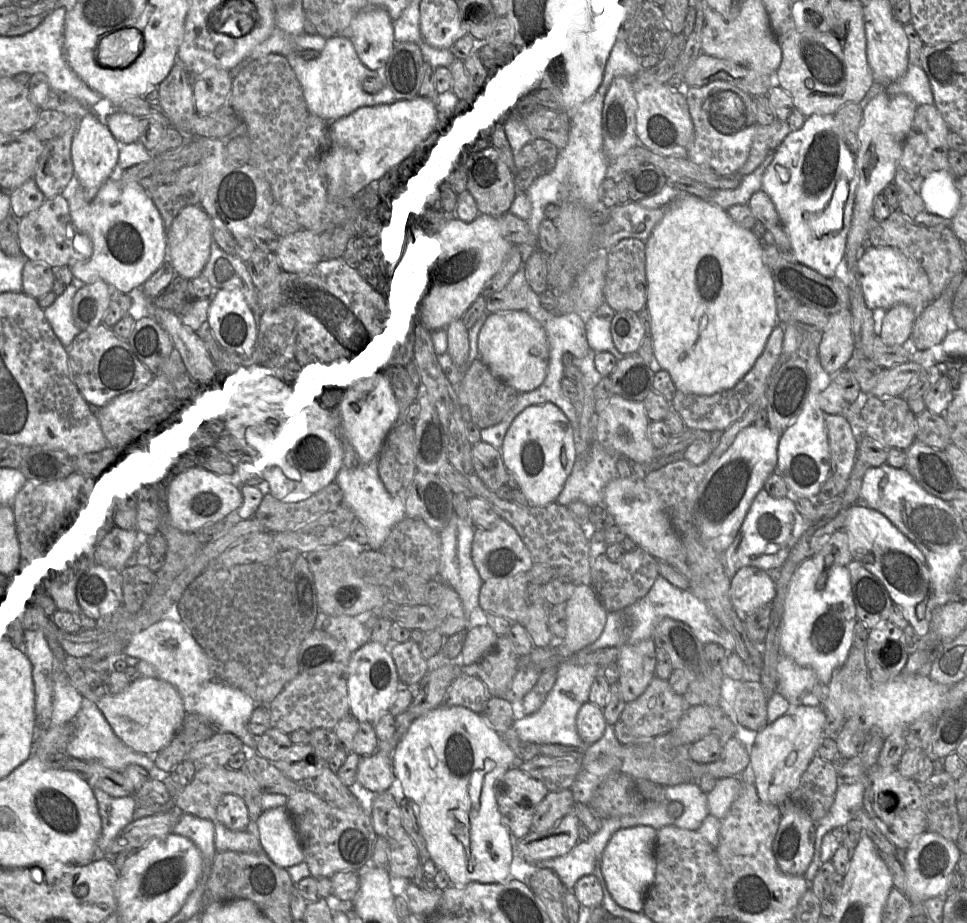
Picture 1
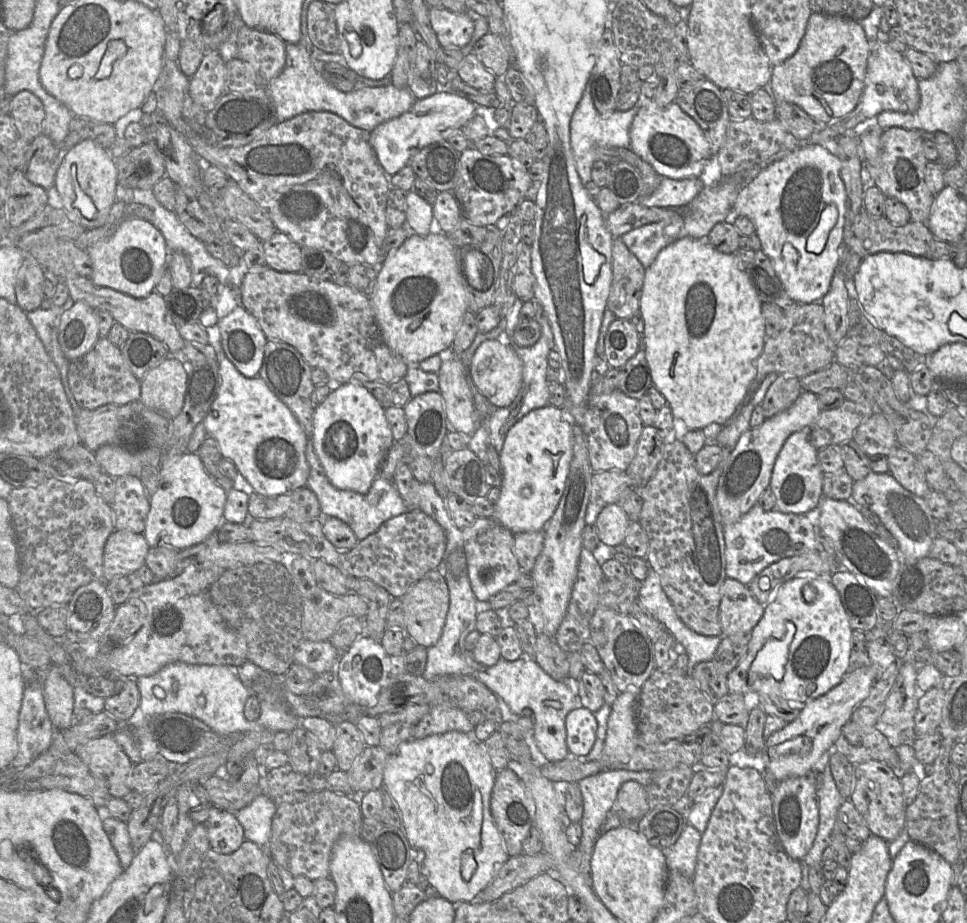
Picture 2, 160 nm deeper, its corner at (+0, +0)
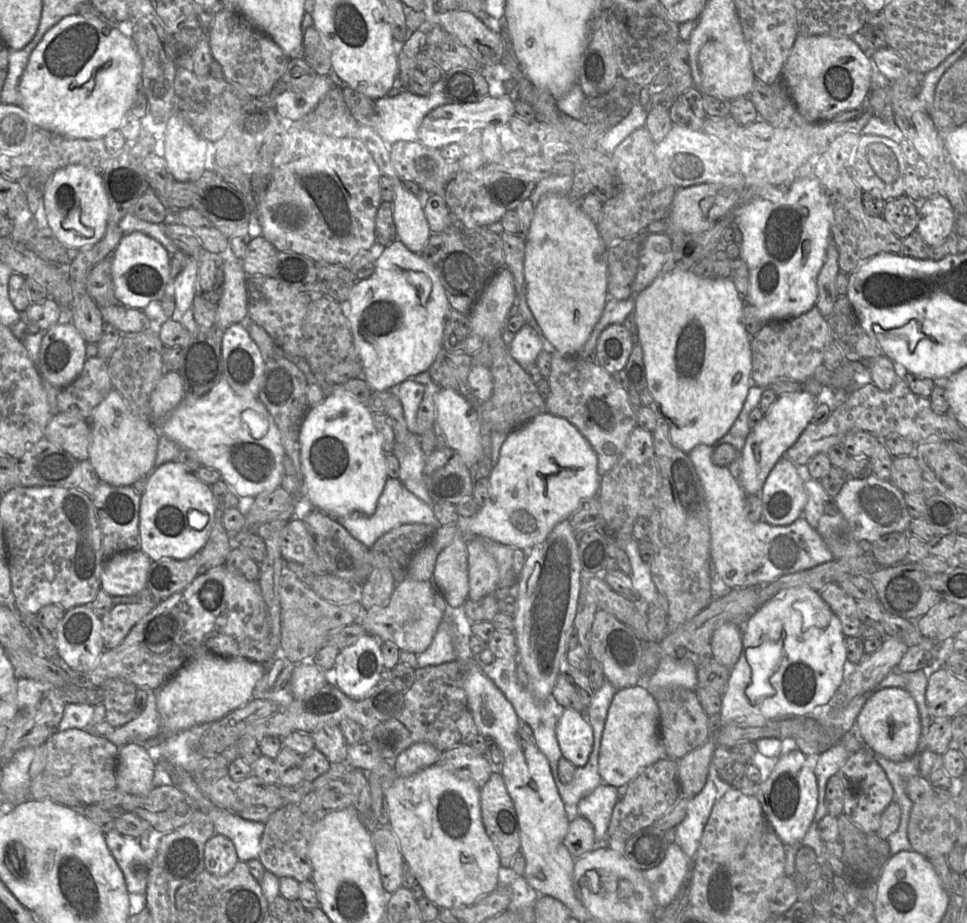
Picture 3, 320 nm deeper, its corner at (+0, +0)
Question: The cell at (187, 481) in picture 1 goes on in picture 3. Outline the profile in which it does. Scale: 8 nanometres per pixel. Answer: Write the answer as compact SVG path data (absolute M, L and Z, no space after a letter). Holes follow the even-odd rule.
M176 461L163 463L150 472L146 489L141 495L139 509L139 548L152 561L163 558L183 560L194 556L205 546L215 517L220 514L210 485Z

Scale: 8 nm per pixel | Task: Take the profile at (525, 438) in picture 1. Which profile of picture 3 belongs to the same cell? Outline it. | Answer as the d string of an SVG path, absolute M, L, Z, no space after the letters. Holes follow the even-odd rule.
M549 412L535 416L507 435L498 461L489 475L489 496L484 505L473 516L459 517L451 525L437 527L430 539L410 559L407 578L431 581L439 553L456 534L489 538L527 553L533 546L543 542L560 521L569 519L583 500L598 495L599 477L597 454L573 424Z

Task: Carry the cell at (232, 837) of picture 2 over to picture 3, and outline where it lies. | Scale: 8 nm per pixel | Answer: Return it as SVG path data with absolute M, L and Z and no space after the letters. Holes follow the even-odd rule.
M215 833L207 841L204 849L204 866L209 873L225 876L238 861L234 844L227 837Z

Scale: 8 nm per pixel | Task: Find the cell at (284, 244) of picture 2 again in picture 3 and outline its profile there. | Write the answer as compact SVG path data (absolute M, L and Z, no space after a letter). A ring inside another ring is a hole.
M261 236L251 240L241 264L248 277L272 276L277 266L277 259L278 250Z

